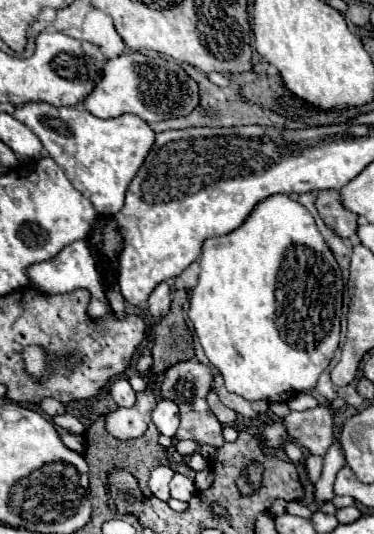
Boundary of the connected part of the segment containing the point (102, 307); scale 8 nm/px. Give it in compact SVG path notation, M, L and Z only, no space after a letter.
M78 239L78 241L70 243L68 247L64 247L54 259L40 263L40 273L38 273L38 265L32 265L28 269L28 277L30 277L30 283L36 289L40 289L42 293L70 293L78 287L84 287L92 293L92 301L88 305L90 317L102 319L110 313L106 295L104 295L104 281L102 281L102 269L98 265L98 253L90 245L88 239Z

